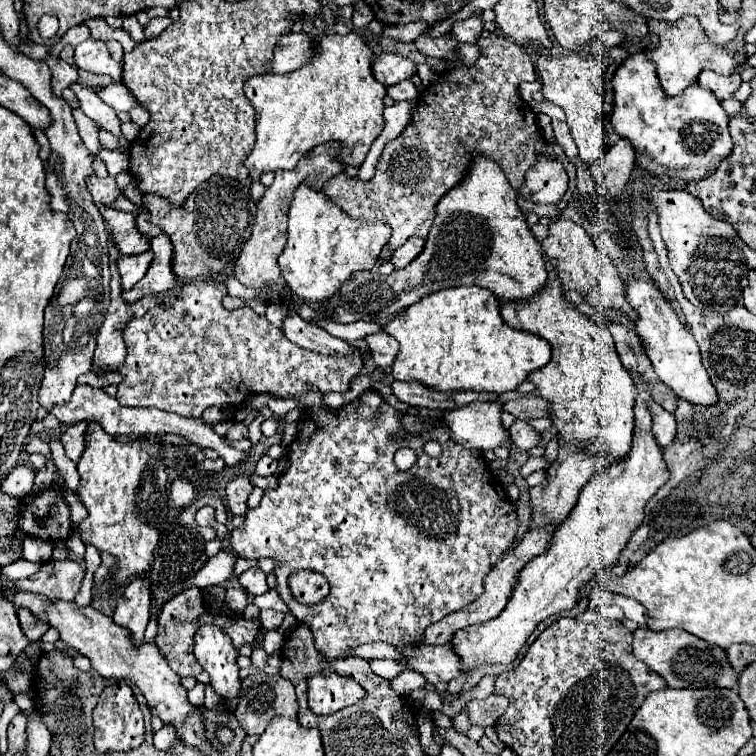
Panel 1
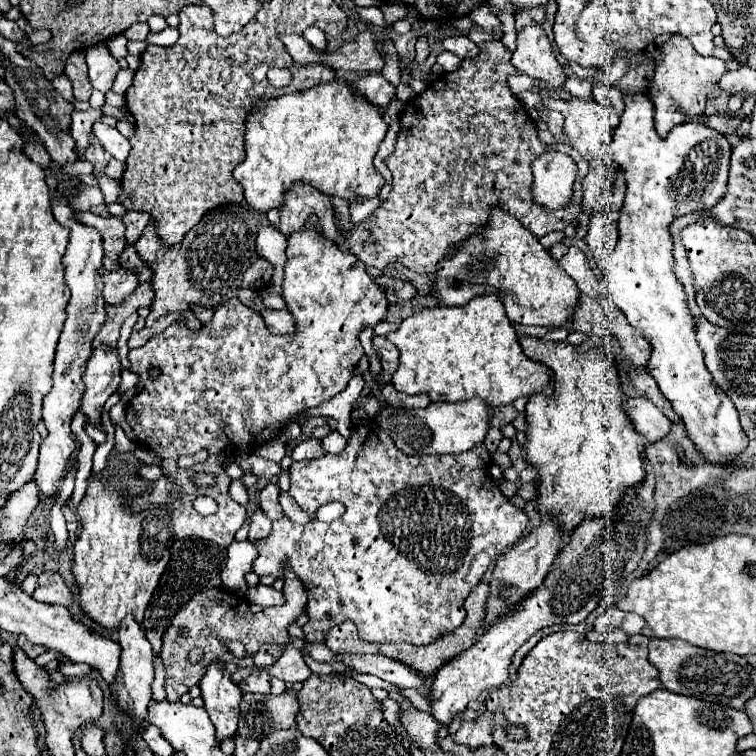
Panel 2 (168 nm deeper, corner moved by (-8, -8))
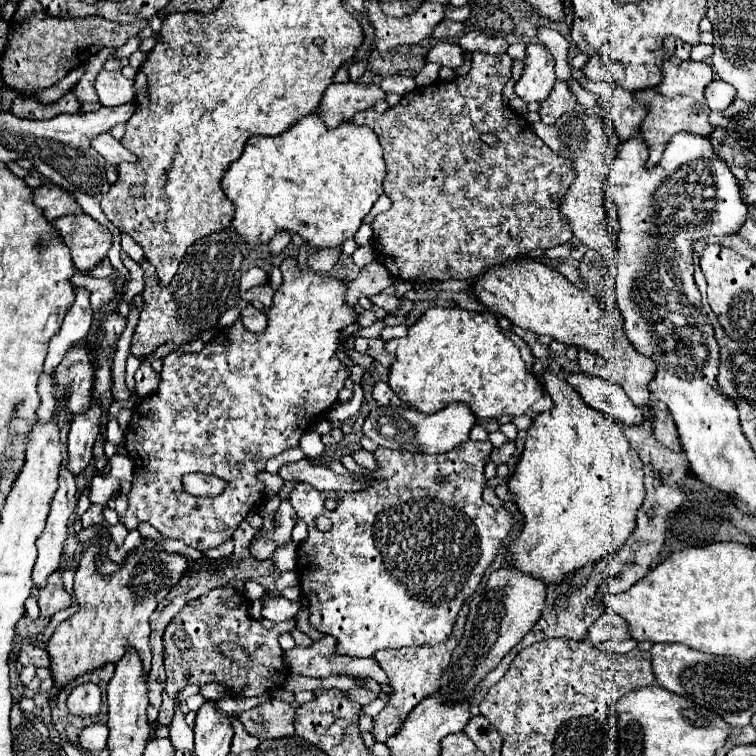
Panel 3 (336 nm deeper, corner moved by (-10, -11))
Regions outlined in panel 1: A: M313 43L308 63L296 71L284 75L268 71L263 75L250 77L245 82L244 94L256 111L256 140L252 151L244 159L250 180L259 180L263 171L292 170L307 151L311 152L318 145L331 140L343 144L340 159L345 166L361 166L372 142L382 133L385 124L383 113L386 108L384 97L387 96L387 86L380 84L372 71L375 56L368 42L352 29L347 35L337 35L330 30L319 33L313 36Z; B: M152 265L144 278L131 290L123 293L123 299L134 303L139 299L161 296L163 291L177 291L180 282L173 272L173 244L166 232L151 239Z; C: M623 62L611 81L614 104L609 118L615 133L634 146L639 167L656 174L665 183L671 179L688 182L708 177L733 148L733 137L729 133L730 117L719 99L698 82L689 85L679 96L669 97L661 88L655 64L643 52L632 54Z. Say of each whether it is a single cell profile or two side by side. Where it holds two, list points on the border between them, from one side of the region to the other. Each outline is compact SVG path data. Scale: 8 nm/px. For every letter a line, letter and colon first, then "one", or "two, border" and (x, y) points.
A: one
B: one
C: one

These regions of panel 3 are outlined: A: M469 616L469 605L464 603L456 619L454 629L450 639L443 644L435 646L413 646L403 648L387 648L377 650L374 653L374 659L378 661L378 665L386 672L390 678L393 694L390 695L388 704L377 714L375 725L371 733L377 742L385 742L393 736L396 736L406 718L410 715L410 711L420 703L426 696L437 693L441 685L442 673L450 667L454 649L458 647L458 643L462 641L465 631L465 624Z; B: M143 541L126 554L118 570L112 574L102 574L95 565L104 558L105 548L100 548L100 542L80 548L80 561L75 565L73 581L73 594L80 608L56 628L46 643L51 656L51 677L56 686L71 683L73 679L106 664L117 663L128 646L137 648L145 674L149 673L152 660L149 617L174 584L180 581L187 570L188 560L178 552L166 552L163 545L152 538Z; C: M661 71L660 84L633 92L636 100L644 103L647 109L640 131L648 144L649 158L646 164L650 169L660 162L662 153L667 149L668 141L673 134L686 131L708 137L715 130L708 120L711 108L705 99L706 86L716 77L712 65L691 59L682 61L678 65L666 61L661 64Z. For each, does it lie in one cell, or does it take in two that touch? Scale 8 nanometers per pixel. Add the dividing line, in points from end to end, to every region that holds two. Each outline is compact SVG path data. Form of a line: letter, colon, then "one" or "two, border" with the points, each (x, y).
A: one
B: one
C: one

